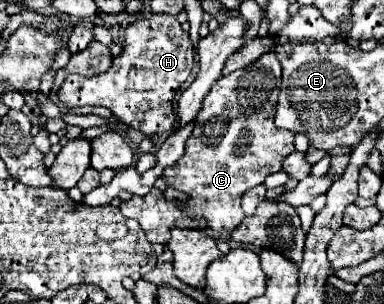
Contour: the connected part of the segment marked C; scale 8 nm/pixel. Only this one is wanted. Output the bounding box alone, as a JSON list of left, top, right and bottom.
[163,53,295,235]

